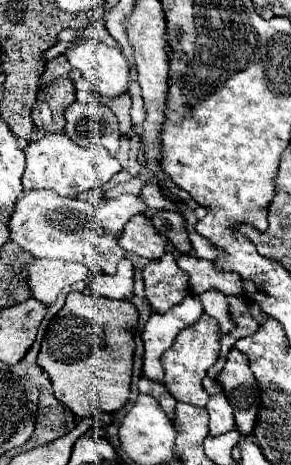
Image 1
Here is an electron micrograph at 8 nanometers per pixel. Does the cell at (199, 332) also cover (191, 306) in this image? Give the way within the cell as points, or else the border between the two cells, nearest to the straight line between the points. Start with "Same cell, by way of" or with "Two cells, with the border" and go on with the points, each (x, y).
Two cells, with the border (164, 385), (163, 354), (172, 347), (178, 333), (182, 329), (194, 325), (200, 319), (200, 315), (205, 312)

